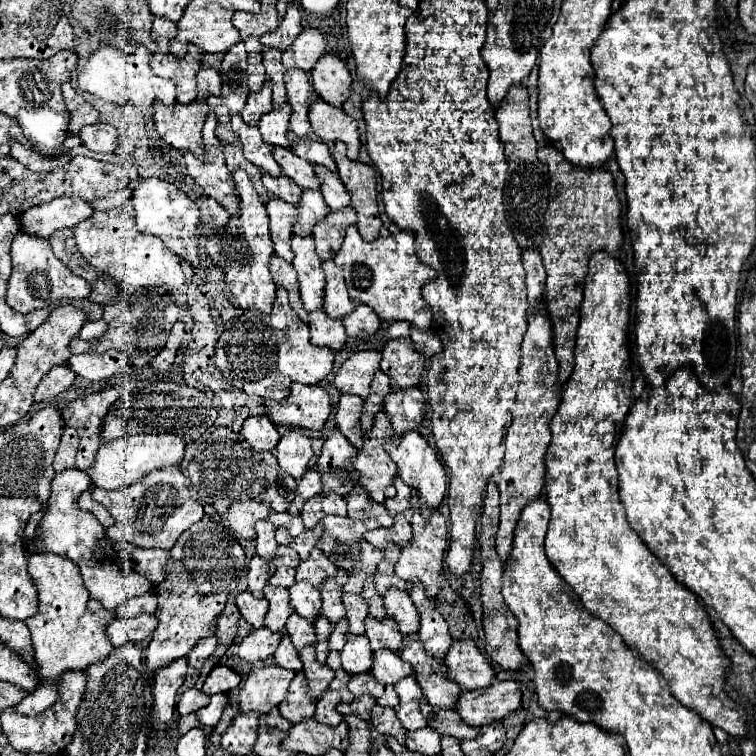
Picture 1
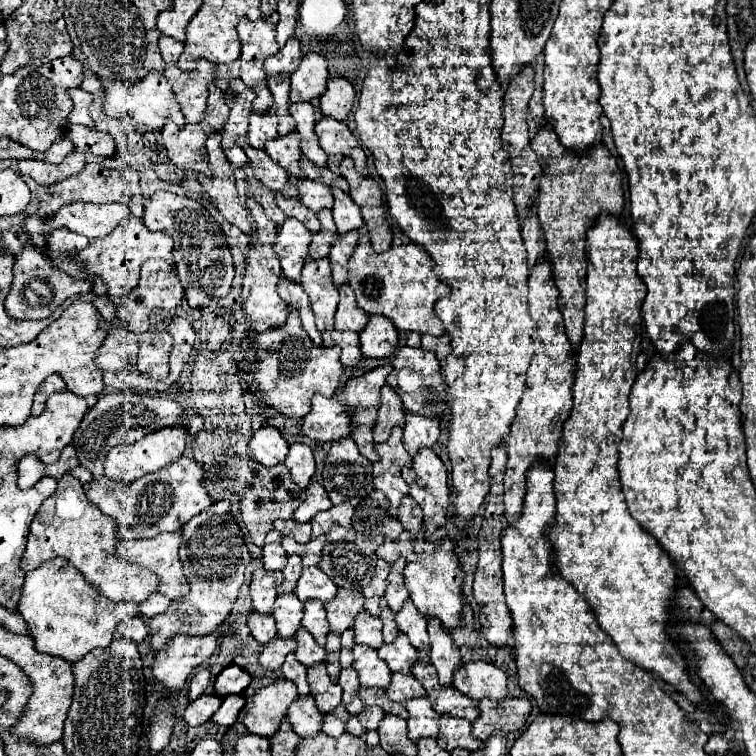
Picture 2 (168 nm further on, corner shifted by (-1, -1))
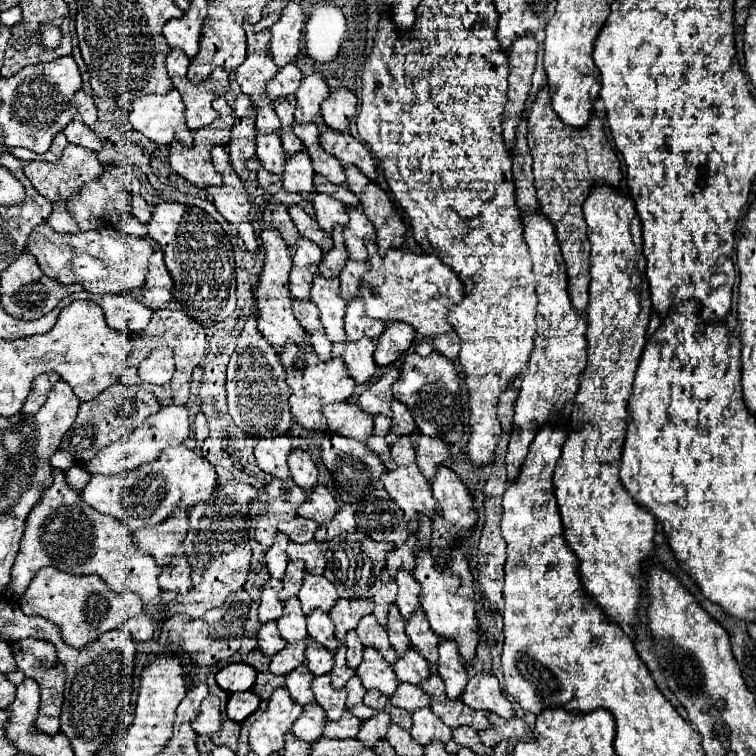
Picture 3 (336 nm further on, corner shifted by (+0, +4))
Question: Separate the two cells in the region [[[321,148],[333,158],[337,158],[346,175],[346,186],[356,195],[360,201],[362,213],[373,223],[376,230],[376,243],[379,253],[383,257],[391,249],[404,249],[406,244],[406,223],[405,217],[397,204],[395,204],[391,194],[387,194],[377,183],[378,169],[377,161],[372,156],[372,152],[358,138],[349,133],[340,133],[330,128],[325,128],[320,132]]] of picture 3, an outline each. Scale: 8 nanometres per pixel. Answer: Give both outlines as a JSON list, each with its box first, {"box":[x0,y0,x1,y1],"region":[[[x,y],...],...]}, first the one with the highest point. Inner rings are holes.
[{"box":[320,128,378,181],"region":[[[325,128],[320,132],[320,145],[327,154],[337,158],[342,167],[355,165],[369,181],[378,181],[377,161],[370,149],[358,138],[349,133]]]},{"box":[344,165,406,257],"region":[[[355,165],[344,167],[346,186],[360,201],[362,213],[373,223],[376,243],[383,257],[391,249],[404,249],[406,244],[405,217],[391,194],[376,182],[369,181]]]}]

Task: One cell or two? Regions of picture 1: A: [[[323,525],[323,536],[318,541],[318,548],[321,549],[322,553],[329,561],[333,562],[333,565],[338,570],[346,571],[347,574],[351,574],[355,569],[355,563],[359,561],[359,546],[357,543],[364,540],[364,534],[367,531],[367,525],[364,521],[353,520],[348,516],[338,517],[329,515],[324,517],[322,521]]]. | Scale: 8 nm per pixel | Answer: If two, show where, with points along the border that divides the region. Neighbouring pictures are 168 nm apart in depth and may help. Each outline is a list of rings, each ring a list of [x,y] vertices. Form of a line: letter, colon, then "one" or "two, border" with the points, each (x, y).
A: one

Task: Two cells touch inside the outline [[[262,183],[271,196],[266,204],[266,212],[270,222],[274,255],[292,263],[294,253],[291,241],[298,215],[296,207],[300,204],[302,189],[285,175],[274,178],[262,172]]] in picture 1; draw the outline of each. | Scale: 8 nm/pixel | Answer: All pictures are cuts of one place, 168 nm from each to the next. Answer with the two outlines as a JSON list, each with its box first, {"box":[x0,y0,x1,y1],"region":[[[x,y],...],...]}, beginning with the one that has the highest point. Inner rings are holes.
[{"box":[262,172,302,208],"region":[[[262,172],[262,183],[272,198],[285,201],[286,204],[293,205],[293,208],[300,204],[302,189],[294,184],[289,177],[282,175],[282,177],[274,178]]]},{"box":[266,198,298,263],"region":[[[270,198],[266,204],[266,212],[270,222],[270,237],[274,249],[274,255],[292,263],[294,253],[291,241],[294,236],[294,226],[297,221],[298,209],[285,201]]]}]

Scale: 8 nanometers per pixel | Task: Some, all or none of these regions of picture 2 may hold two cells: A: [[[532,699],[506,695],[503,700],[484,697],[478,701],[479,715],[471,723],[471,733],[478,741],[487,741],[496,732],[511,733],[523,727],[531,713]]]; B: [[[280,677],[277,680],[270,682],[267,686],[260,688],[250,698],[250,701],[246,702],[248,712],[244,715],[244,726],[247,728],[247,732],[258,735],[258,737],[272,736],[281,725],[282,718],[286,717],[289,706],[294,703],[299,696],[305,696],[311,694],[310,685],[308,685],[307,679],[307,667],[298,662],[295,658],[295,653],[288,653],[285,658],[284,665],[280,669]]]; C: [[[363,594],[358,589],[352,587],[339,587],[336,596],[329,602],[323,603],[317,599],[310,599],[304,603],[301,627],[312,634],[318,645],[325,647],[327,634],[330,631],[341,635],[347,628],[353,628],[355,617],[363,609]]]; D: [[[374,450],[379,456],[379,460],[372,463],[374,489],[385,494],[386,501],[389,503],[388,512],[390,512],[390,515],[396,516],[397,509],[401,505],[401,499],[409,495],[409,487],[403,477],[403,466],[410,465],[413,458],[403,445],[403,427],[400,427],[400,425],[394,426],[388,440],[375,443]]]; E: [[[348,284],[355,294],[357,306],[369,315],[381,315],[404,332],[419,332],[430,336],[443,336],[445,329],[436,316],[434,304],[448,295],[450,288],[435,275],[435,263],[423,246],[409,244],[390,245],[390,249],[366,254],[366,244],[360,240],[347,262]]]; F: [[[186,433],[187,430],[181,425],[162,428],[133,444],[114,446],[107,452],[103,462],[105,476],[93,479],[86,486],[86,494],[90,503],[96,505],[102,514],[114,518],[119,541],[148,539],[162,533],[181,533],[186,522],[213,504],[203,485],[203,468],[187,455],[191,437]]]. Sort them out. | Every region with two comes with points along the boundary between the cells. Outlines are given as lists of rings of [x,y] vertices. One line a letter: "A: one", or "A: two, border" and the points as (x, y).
A: one
B: two, border (280, 676), (289, 680), (296, 687), (300, 695)
C: two, border (325, 603), (324, 609), (330, 630)
D: one
E: one
F: two, border (187, 455), (169, 461), (156, 471), (146, 473), (131, 481), (115, 481), (105, 477)

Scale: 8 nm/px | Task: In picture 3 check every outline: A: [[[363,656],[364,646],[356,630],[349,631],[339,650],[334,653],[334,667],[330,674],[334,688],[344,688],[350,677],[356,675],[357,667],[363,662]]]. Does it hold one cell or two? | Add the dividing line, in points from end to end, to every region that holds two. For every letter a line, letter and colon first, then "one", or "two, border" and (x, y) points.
A: two, border (343, 642), (346, 663), (356, 669)

